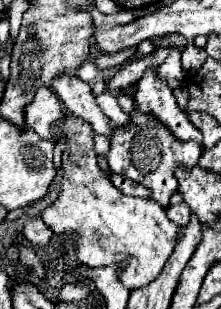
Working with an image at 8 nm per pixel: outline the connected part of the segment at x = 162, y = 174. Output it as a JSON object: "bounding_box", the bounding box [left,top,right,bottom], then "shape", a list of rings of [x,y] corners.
{"bounding_box":[108,106,202,208],"shape":[[[136,106],[130,112],[130,122],[126,126],[118,126],[112,122],[112,140],[110,140],[110,152],[108,152],[108,166],[112,172],[122,174],[146,188],[152,190],[152,200],[156,200],[162,208],[168,206],[170,196],[178,188],[178,180],[174,176],[174,168],[184,164],[186,168],[192,168],[198,164],[198,158],[202,154],[202,144],[184,144],[182,140],[176,140],[164,124],[160,124],[152,114],[140,112]]]}

